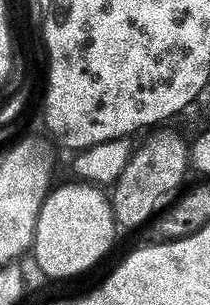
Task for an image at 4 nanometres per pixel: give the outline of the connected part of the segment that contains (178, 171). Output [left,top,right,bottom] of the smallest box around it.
[112,127,190,230]

